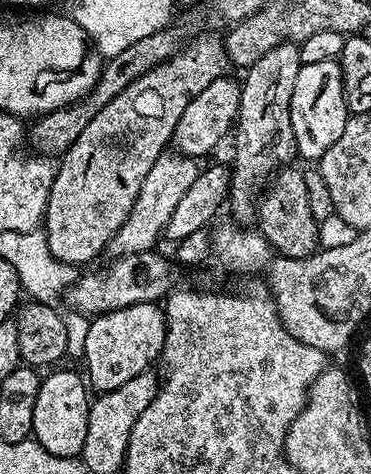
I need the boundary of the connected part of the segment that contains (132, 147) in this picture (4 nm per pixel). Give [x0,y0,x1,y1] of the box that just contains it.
[44,33,231,265]

